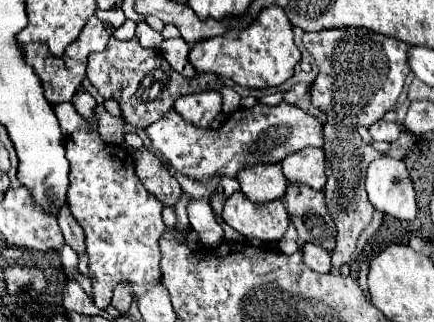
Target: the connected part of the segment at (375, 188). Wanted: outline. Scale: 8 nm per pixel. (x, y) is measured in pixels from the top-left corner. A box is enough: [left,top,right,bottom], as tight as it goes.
[365,157,417,221]

